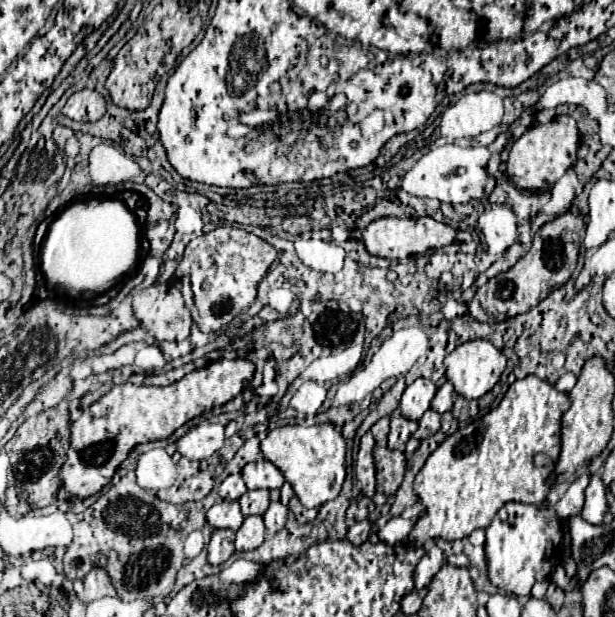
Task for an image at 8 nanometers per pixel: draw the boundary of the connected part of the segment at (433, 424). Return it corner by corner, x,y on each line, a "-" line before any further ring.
427,410
421,418
419,418
419,428
417,428
417,432
413,434
417,440
423,440
423,438
429,438
429,436
433,436
437,430
439,430
439,426
441,426
441,414
439,412
435,412
435,410

